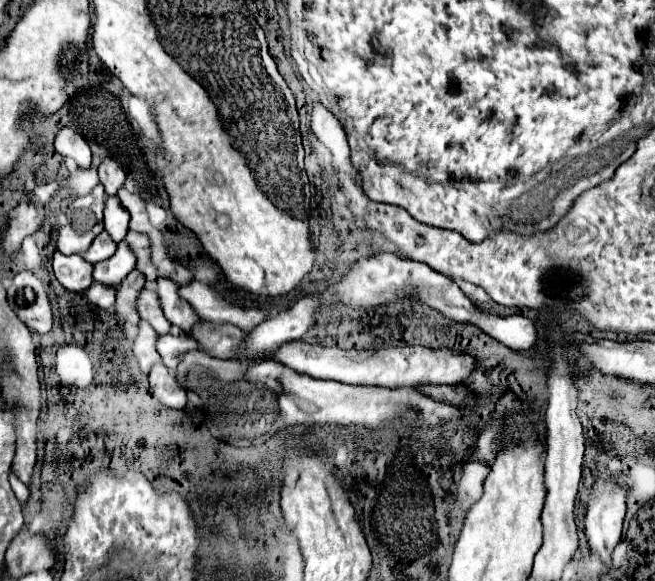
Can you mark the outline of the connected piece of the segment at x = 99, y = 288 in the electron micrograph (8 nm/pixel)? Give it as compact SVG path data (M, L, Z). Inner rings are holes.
M92 283L90 289L84 293L88 301L100 309L110 309L116 299L116 285L104 285L104 283Z

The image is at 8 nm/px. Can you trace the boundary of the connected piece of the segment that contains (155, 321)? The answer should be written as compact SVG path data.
M150 289L142 291L142 295L138 297L138 313L142 315L142 319L146 319L158 331L158 335L166 335L172 327L170 321L162 313L156 291L150 291Z

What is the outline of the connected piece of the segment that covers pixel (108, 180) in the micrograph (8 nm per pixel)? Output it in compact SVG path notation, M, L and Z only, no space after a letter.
M108 157L106 161L100 163L98 175L100 175L100 183L106 187L106 193L108 193L108 195L116 195L116 191L124 185L124 179L126 179L124 169L122 169L120 163L118 163L116 159L112 159L112 157Z

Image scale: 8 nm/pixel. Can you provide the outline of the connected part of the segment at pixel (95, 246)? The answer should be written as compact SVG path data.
M102 231L102 233L94 239L94 243L90 245L90 249L84 253L84 257L86 257L90 263L100 263L100 261L104 261L104 259L110 259L114 253L116 253L116 243L112 241L112 237L110 237L106 231Z

